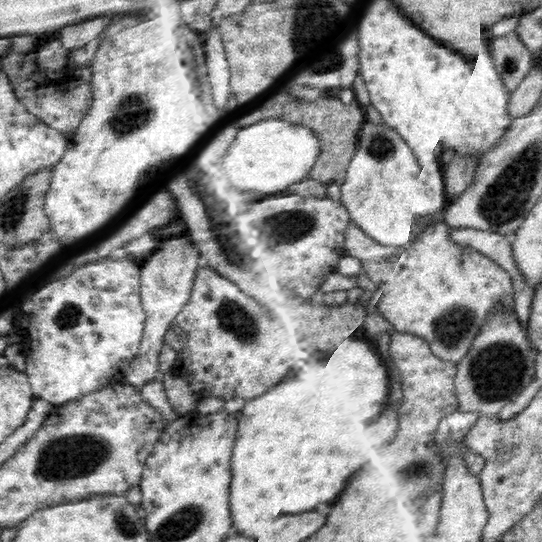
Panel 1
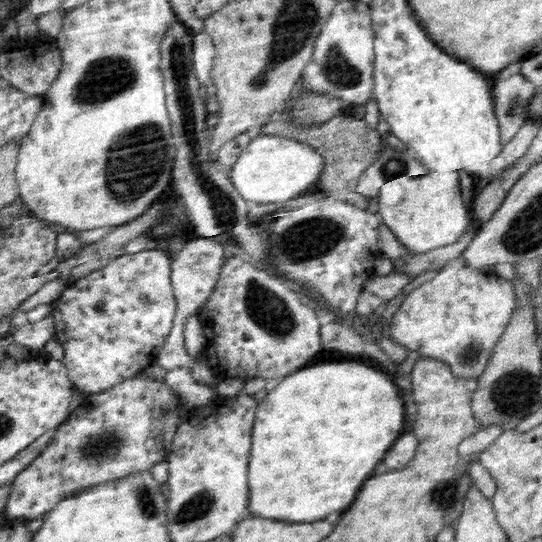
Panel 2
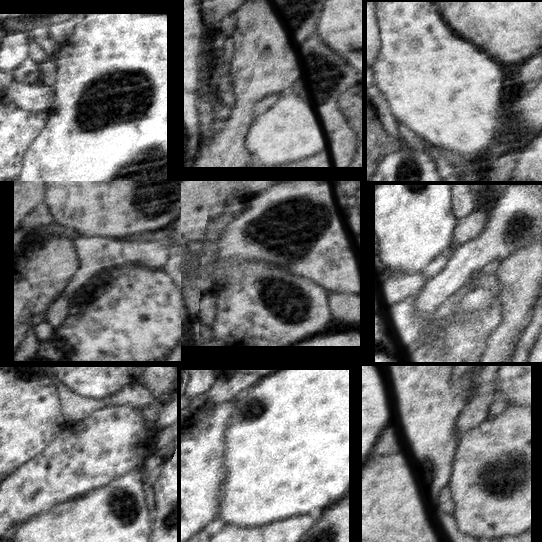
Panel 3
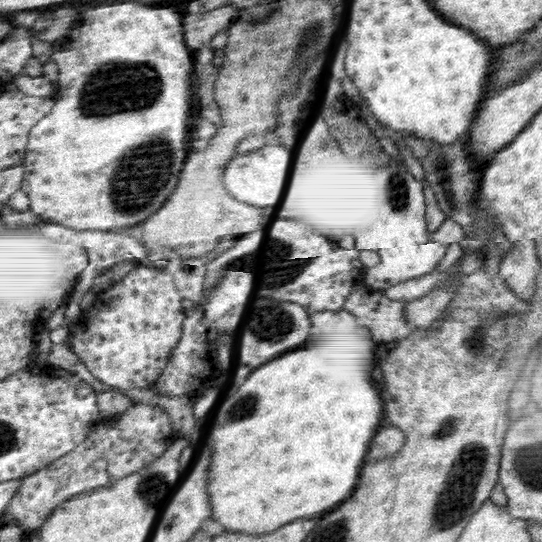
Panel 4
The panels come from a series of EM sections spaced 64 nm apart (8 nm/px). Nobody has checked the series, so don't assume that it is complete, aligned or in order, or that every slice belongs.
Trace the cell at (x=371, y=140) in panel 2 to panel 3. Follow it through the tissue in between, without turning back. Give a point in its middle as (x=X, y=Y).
(x=357, y=103)

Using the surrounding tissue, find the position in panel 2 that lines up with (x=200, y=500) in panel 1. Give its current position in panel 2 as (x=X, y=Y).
(x=222, y=479)

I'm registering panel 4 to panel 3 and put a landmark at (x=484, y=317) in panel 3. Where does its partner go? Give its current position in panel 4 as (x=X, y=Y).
(x=487, y=327)

